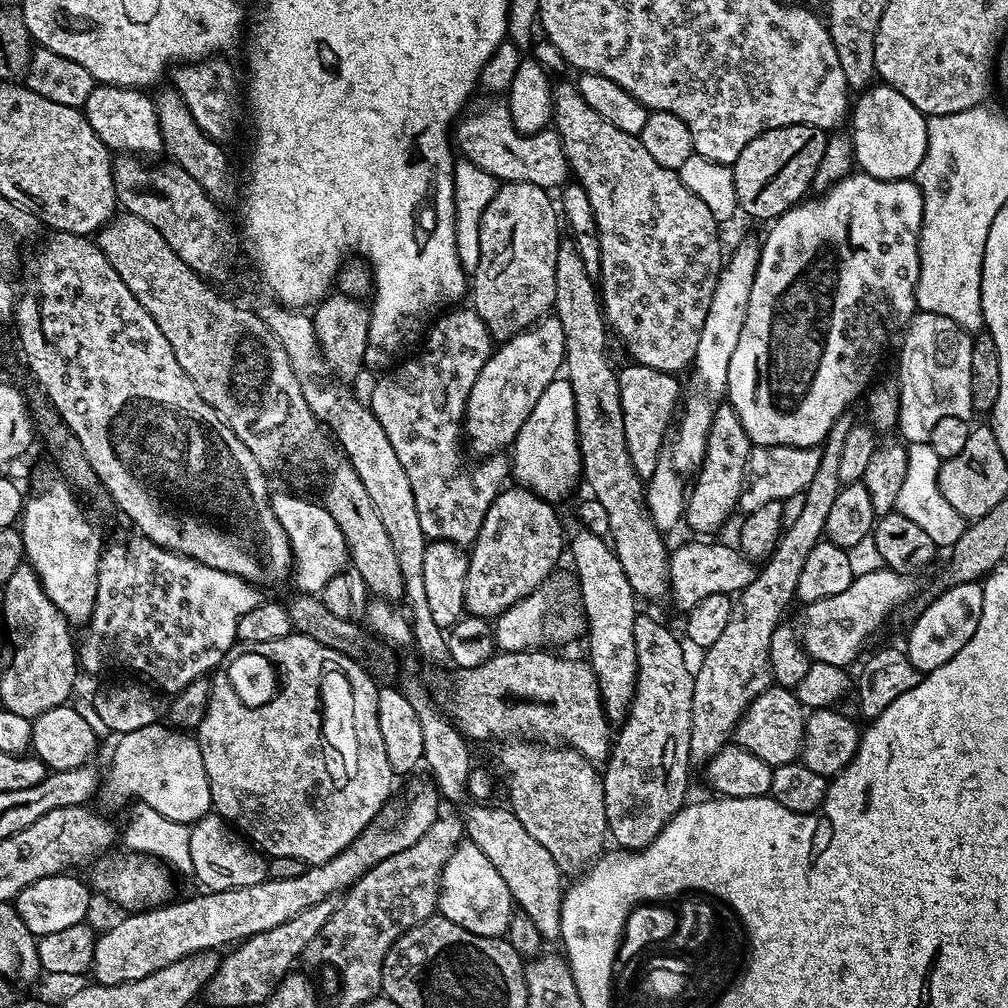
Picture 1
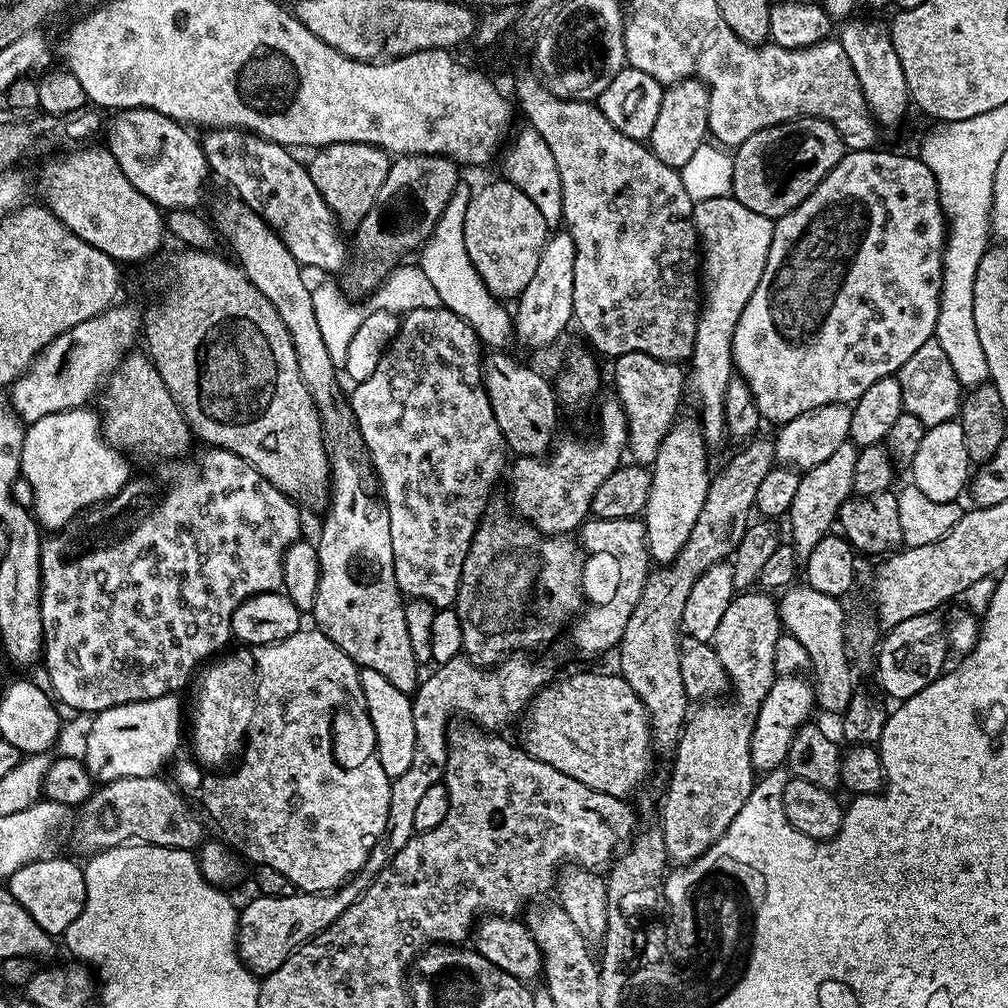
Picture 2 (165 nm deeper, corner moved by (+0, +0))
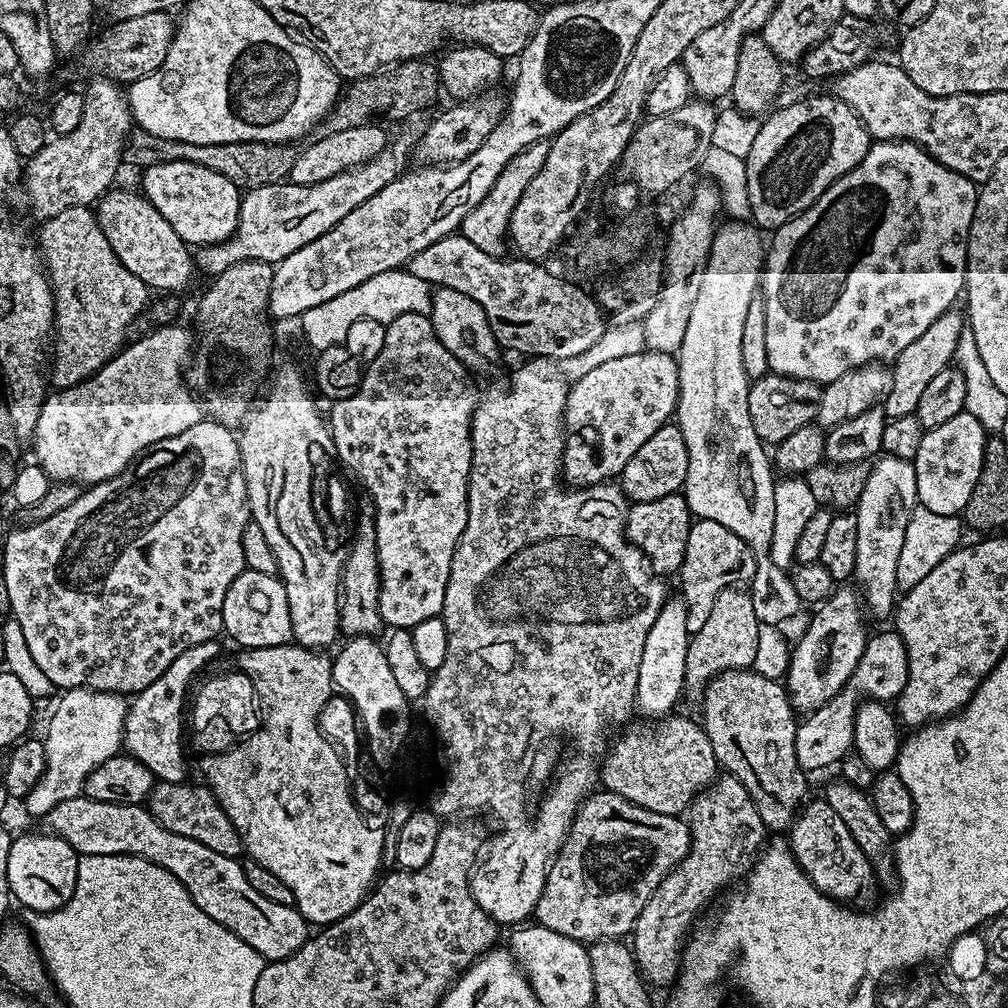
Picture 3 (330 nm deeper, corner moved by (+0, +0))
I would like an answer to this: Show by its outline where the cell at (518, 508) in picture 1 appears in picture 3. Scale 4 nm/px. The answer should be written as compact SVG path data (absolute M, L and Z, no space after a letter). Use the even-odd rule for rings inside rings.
M643 351L638 354L626 354L626 358L614 358L611 362L602 362L602 366L598 366L595 370L590 370L590 374L571 381L568 389L568 397L566 398L566 410L564 411L564 467L562 476L569 485L577 488L588 488L591 484L603 484L611 481L613 478L619 477L620 472L626 466L626 462L630 462L630 458L634 458L634 454L638 454L642 442L647 442L649 438L655 434L664 424L669 423L675 417L676 403L679 401L679 366L677 357L670 352L650 352Z

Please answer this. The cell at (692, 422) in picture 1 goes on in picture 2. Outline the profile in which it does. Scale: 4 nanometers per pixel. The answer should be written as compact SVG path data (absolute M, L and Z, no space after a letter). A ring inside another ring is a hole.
M695 420L677 421L672 426L658 457L650 466L652 474L650 494L642 519L647 526L649 557L656 563L666 566L681 552L682 546L690 536L694 523L698 520L699 511L705 501L711 480L708 472L708 443L704 438L701 425Z

